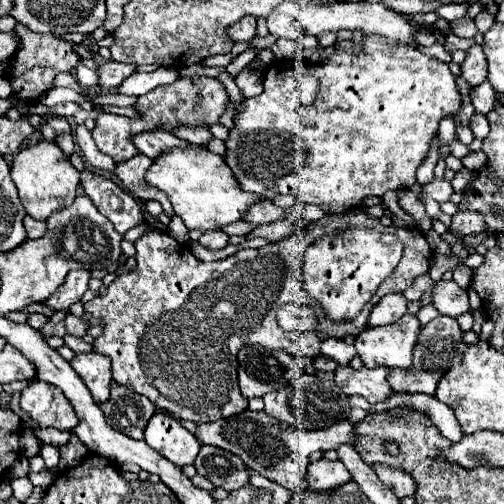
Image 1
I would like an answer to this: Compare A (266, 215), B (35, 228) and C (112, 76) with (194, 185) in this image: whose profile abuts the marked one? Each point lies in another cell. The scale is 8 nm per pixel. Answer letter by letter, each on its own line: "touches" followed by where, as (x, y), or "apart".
A: touches (252, 205)
B: apart
C: apart

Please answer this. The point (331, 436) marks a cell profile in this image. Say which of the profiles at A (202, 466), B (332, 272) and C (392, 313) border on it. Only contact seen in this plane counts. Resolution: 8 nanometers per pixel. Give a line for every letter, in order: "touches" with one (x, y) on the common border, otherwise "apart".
A: touches (229, 451)
B: apart
C: apart

